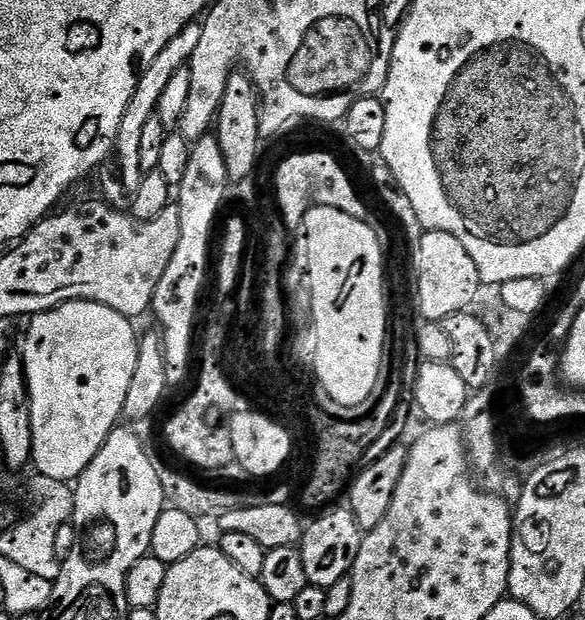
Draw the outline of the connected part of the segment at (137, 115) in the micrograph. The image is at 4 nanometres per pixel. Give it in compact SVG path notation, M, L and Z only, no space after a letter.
M201 23L190 24L180 34L176 34L176 38L172 38L172 42L168 42L168 46L164 46L164 50L160 50L156 59L139 75L136 94L132 98L132 102L128 102L128 110L120 122L118 142L112 153L112 159L100 172L103 192L101 195L111 208L133 209L134 199L136 194L140 194L140 182L144 175L140 166L140 141L143 139L144 126L148 126L148 122L155 119L158 103L164 94L164 90L168 87L168 82L172 82L176 70L187 67L192 54L196 54L196 46L200 46L201 37Z

